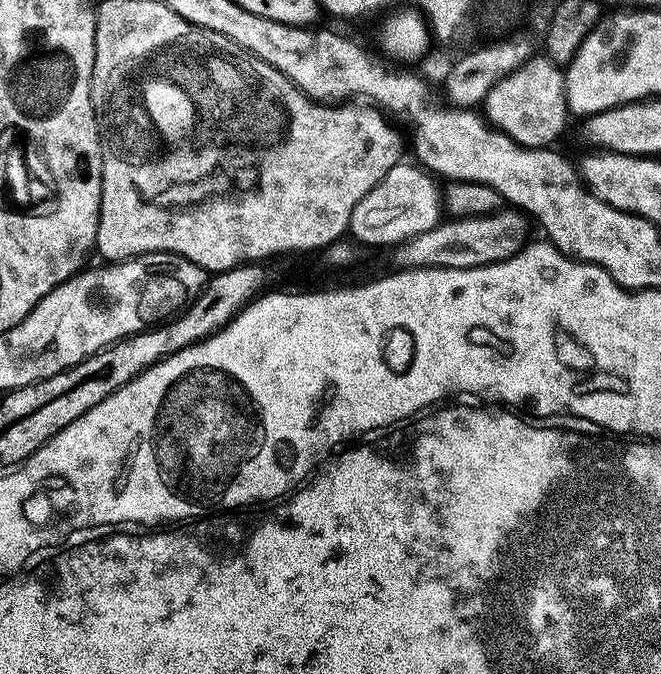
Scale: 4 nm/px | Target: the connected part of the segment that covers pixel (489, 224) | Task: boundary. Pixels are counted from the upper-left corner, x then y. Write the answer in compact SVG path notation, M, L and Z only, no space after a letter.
M501 210L489 216L475 216L465 220L452 218L447 222L441 222L434 230L426 230L426 234L418 234L414 241L415 267L474 270L491 264L501 264L514 258L529 247L528 224L530 225L530 220L519 210L511 211Z

